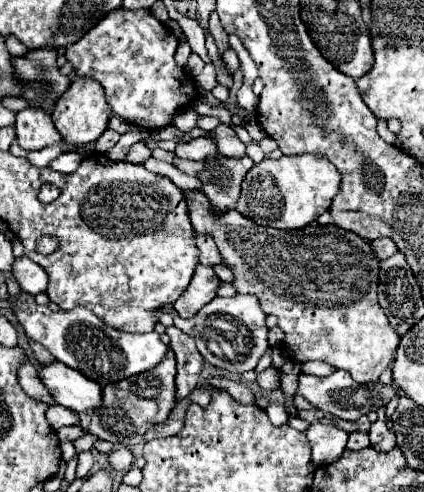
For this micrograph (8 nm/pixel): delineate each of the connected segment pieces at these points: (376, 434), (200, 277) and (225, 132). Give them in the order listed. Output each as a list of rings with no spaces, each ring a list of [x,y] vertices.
[[[384,404],[378,408],[377,422],[373,423],[369,430],[370,444],[379,452],[388,452],[396,446],[396,436],[386,425],[386,406],[387,404]]]
[[[197,264],[191,284],[183,292],[183,296],[173,304],[177,314],[181,318],[193,318],[205,304],[209,304],[217,296],[217,288],[219,288],[217,274],[211,268]]]
[[[219,124],[217,130],[213,130],[215,138],[217,138],[217,148],[223,156],[231,156],[231,158],[239,158],[245,154],[245,144],[237,138],[237,134],[233,132],[233,128]]]

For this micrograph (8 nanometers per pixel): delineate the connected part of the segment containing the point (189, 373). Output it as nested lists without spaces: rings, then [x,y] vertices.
[[[175,326],[167,328],[167,336],[171,340],[169,346],[173,348],[177,356],[177,380],[175,380],[177,400],[183,400],[189,396],[191,390],[195,390],[203,362],[201,362],[199,350],[195,348],[195,342],[187,334],[183,334],[179,328]]]

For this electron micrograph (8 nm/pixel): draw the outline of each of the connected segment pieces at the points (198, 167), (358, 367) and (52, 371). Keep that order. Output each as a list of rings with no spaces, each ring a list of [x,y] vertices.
[[[176,157],[174,165],[187,175],[196,177],[198,177],[198,175],[201,173],[201,170],[205,168],[205,162],[202,160],[191,161],[187,159],[181,159],[179,157]]]
[[[187,192],[187,204],[195,232],[205,232],[215,238],[225,260],[225,266],[231,268],[235,274],[233,286],[237,288],[237,292],[255,294],[261,302],[263,312],[277,316],[277,324],[285,334],[283,350],[287,352],[289,358],[301,364],[309,360],[327,362],[335,368],[343,368],[345,372],[349,372],[359,384],[367,384],[381,376],[385,366],[393,360],[399,336],[389,326],[383,308],[379,308],[377,302],[379,262],[375,260],[375,256],[371,256],[371,246],[367,240],[337,226],[309,224],[301,230],[287,232],[257,226],[245,216],[241,216],[237,210],[213,214],[211,206],[207,204],[207,198],[201,192]]]
[[[61,362],[41,364],[39,380],[55,398],[55,402],[69,410],[83,412],[93,410],[95,404],[99,404],[101,386]]]

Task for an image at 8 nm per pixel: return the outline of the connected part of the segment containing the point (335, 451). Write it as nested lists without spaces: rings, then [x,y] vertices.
[[[311,424],[311,428],[305,432],[307,440],[311,444],[311,460],[317,466],[327,466],[345,452],[347,444],[347,432],[337,428],[335,424]]]

